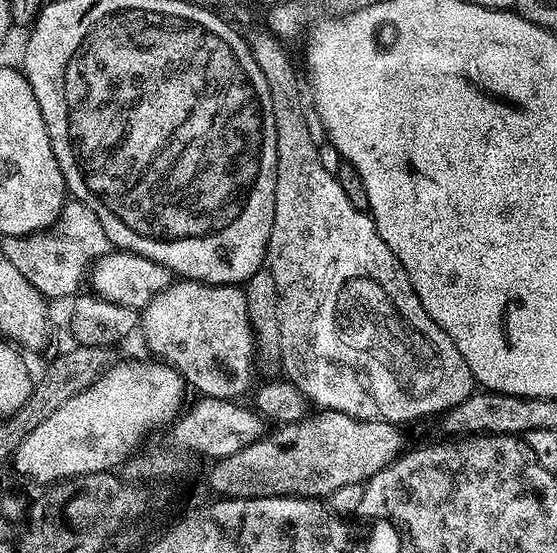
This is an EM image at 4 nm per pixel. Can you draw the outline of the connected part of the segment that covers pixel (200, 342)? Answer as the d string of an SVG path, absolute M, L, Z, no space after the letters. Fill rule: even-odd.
M179 279L142 309L149 353L175 368L200 391L201 397L240 398L248 387L253 387L252 359L258 356L246 298L244 288L235 284L199 284Z

